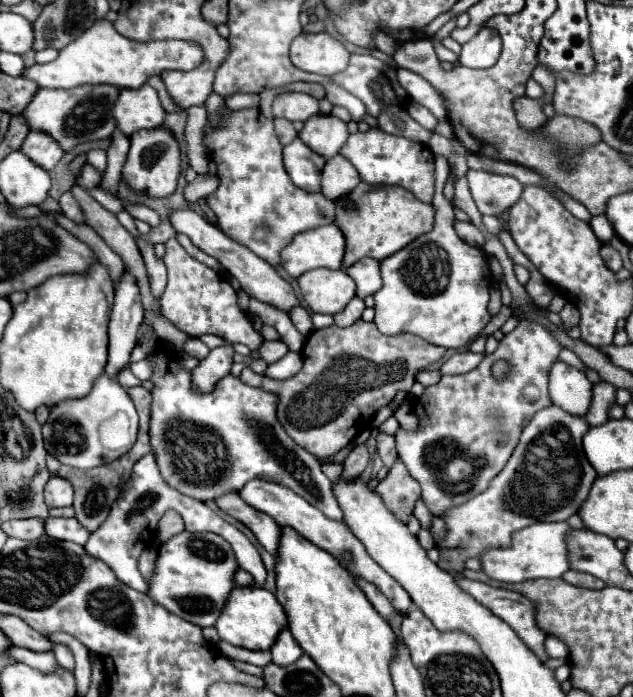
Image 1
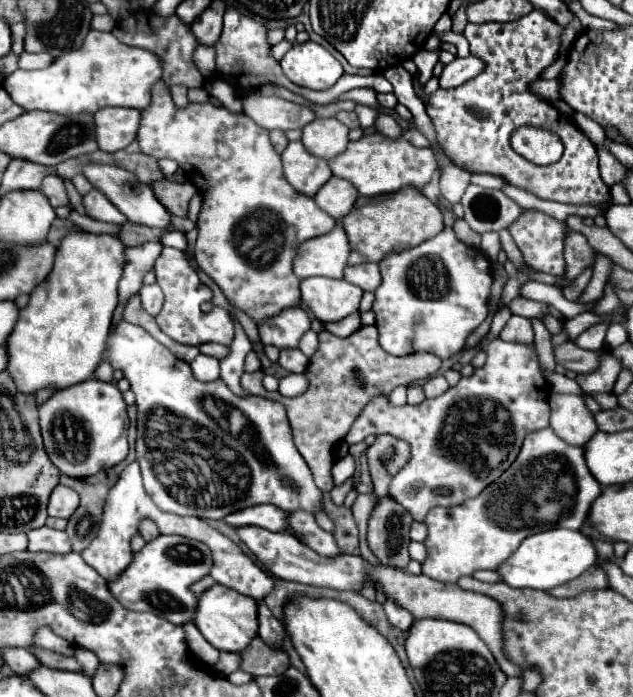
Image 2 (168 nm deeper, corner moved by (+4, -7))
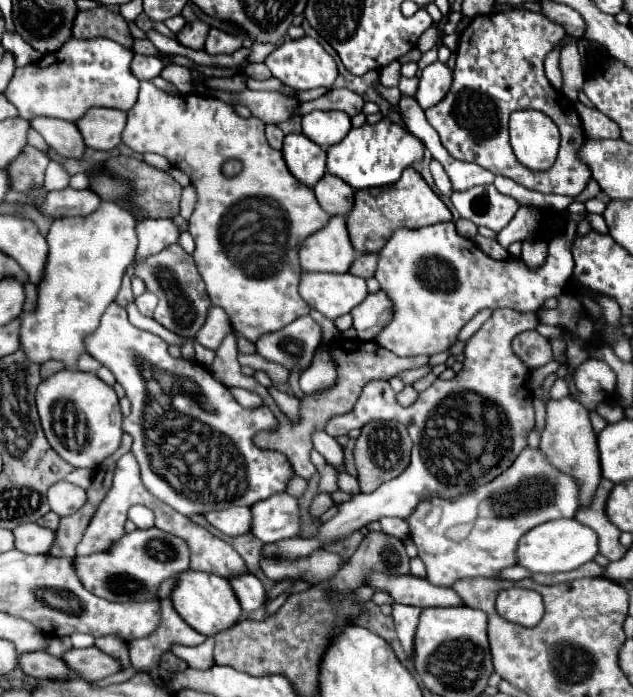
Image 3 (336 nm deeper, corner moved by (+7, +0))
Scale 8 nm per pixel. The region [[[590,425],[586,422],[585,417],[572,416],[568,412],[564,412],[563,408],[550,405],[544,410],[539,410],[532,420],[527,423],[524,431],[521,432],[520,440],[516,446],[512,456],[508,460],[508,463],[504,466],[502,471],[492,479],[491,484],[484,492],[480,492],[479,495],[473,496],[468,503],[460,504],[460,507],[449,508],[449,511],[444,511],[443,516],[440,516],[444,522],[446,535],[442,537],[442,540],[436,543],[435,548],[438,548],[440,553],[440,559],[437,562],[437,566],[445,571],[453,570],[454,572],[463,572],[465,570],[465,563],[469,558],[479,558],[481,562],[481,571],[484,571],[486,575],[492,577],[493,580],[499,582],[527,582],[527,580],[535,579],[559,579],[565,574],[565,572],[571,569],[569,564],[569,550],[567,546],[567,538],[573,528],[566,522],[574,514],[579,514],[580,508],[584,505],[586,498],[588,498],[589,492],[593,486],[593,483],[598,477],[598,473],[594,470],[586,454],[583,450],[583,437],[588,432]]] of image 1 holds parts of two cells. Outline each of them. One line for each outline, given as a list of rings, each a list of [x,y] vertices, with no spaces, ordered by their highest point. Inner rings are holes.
[[[554,404],[539,410],[521,432],[519,443],[508,463],[492,479],[488,488],[479,495],[473,496],[468,503],[449,508],[449,511],[444,511],[443,516],[440,516],[445,525],[446,535],[435,546],[440,553],[437,566],[445,571],[453,570],[462,573],[469,558],[479,558],[483,552],[493,548],[511,546],[514,532],[540,522],[563,522],[572,515],[579,514],[598,477],[598,473],[583,450],[583,437],[589,428],[590,425],[585,417],[572,416]]]
[[[540,522],[514,532],[511,546],[493,548],[479,557],[481,571],[499,582],[527,582],[535,579],[559,579],[571,569],[567,538],[573,528],[568,522]]]

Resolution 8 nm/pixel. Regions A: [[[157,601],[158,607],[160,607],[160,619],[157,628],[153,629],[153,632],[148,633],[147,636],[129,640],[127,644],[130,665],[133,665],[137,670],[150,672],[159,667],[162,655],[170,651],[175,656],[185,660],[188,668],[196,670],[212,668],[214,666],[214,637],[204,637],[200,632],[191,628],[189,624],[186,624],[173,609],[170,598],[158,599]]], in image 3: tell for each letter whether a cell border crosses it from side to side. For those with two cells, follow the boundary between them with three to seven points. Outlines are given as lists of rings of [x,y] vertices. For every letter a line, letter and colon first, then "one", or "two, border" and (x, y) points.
A: two, border (206, 637), (197, 645), (175, 644), (170, 651)

